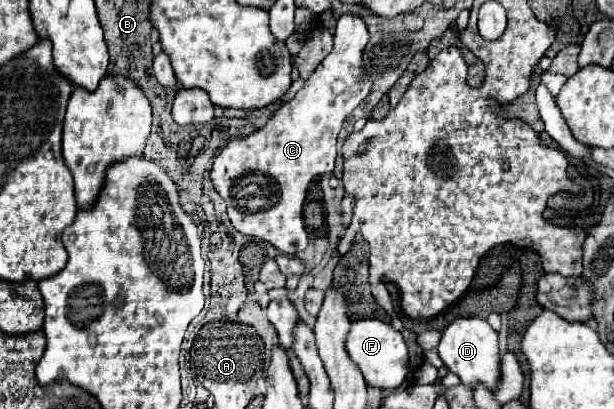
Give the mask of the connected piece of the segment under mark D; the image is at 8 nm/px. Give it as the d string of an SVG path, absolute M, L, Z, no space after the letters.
M462 317L452 321L444 331L442 331L442 339L438 345L438 353L440 359L444 361L444 365L460 377L460 381L474 389L476 385L484 385L490 391L498 389L500 383L500 347L498 347L498 333L490 327L490 323L486 319L478 319L478 317Z

